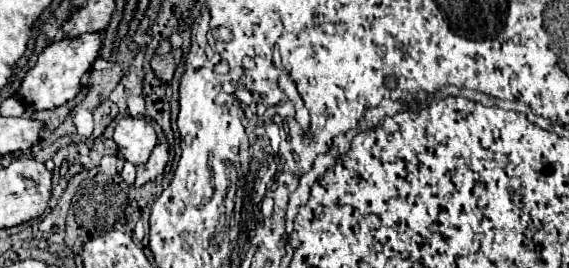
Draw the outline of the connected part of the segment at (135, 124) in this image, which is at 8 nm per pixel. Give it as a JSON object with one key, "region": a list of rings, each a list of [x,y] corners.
{"region":[[[122,117],[114,129],[118,155],[134,165],[144,165],[156,145],[154,127],[140,117]]]}

